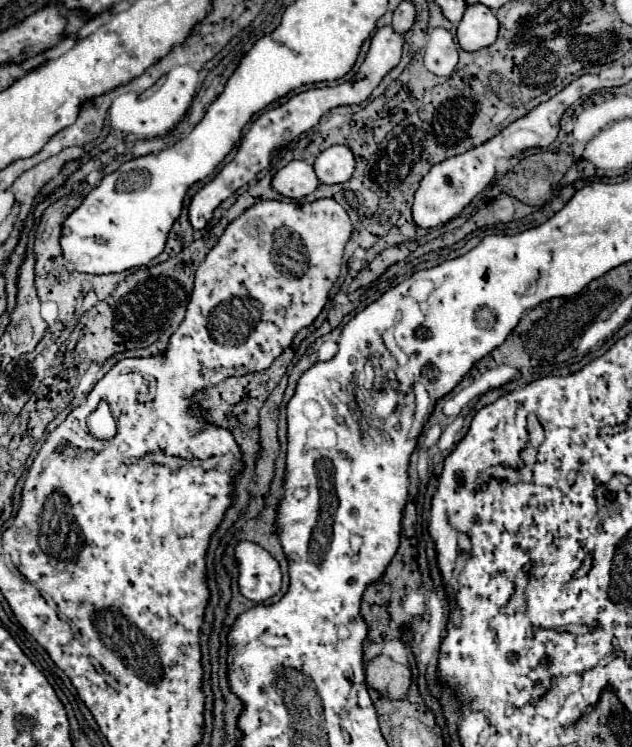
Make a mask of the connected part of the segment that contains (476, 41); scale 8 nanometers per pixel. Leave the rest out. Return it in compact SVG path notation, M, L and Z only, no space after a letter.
M467 5L457 27L457 41L465 51L477 51L495 43L499 31L497 17L485 5Z

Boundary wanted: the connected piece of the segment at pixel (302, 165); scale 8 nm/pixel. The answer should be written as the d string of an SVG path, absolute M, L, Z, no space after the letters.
M291 161L273 177L273 189L289 199L301 199L319 187L319 179L307 161Z

